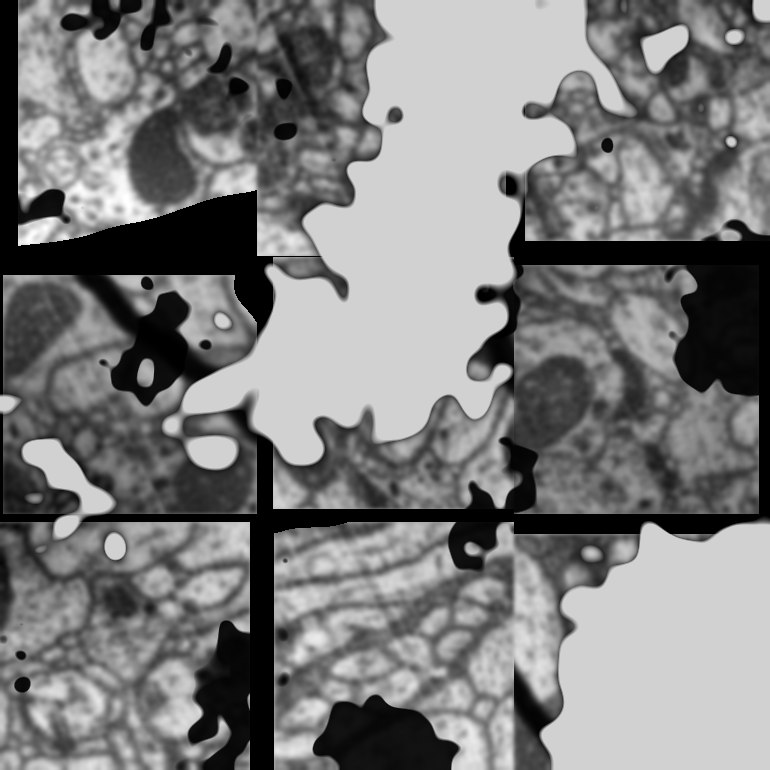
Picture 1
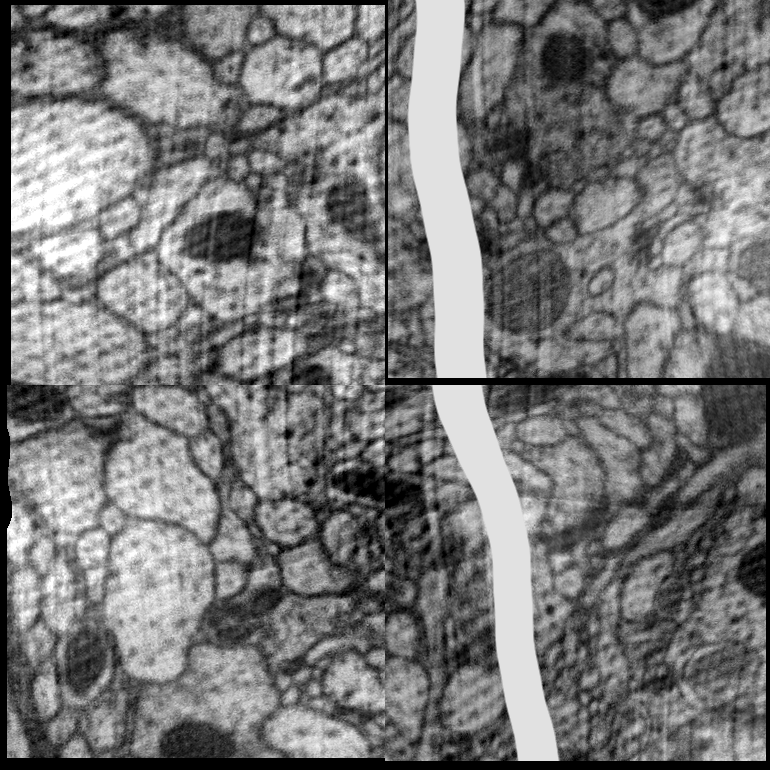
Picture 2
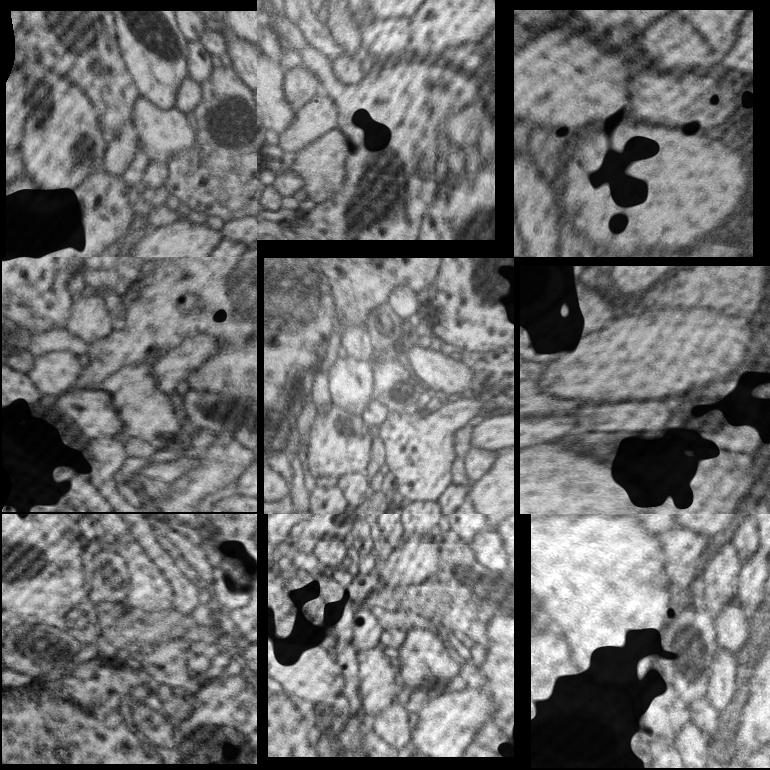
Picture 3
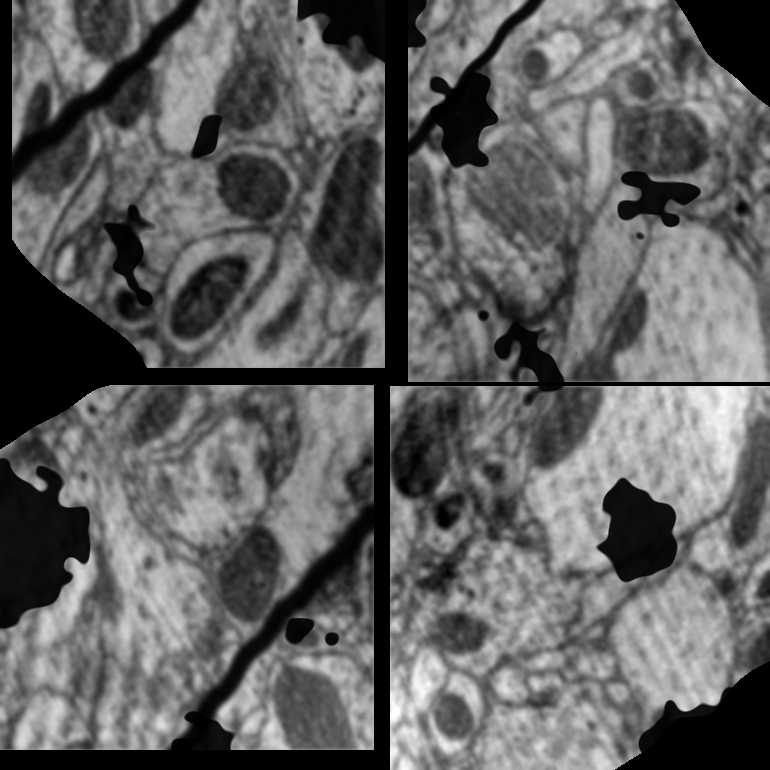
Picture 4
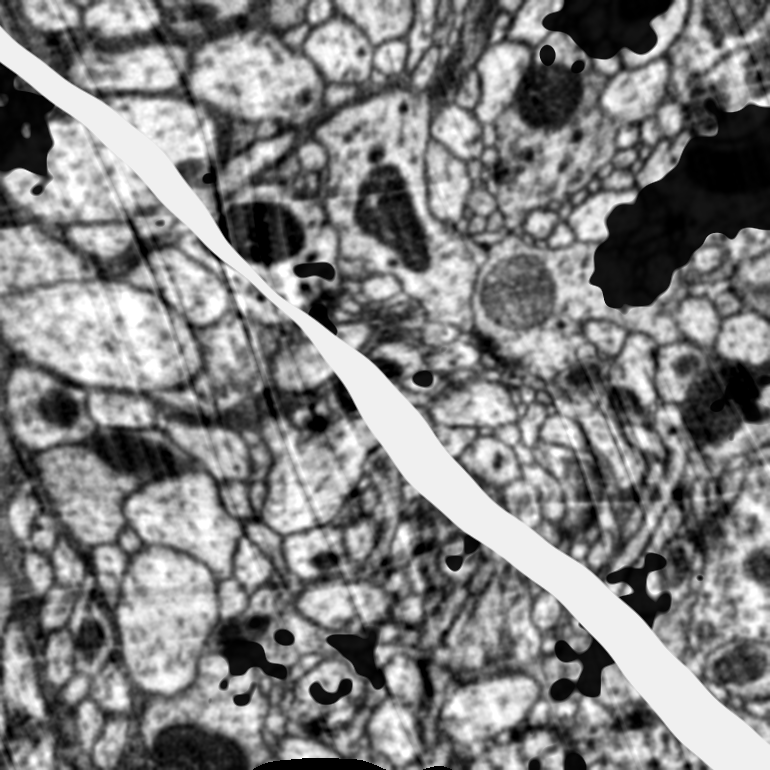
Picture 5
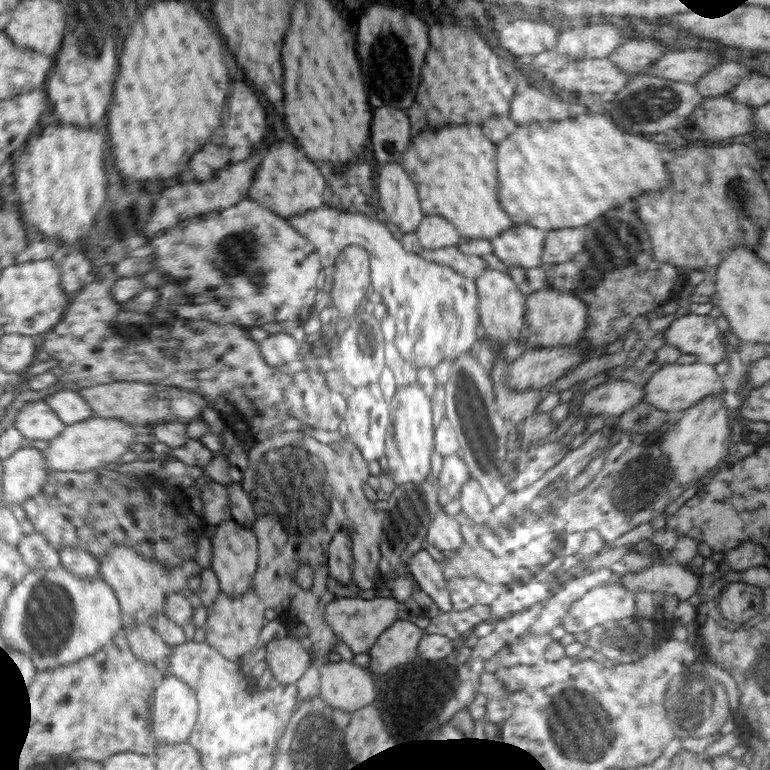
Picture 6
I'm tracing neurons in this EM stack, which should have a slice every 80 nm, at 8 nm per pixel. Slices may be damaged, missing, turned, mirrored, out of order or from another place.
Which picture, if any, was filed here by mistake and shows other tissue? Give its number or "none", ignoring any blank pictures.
4

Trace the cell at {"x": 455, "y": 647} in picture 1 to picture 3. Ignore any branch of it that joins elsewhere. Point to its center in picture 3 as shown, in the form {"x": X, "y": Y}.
{"x": 721, "y": 573}

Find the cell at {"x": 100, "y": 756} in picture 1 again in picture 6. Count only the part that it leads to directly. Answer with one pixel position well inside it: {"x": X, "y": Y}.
{"x": 608, "y": 396}

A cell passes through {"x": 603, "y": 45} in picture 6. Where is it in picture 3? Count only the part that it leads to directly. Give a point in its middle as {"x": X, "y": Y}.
{"x": 752, "y": 575}

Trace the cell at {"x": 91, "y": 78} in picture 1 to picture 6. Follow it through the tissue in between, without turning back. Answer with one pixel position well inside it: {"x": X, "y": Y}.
{"x": 235, "y": 555}

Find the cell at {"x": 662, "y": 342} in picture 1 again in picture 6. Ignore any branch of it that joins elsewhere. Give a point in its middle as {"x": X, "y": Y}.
{"x": 698, "y": 441}

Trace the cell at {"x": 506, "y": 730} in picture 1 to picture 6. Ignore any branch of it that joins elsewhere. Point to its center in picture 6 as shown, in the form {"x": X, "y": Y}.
{"x": 451, "y": 169}

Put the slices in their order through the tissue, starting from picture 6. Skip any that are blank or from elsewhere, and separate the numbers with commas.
6, 2, 3, 5, 1

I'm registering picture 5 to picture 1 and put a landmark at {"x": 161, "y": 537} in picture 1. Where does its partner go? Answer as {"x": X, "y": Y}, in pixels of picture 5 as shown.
{"x": 195, "y": 590}

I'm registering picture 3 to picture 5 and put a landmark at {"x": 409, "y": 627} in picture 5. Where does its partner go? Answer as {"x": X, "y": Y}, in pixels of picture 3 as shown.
{"x": 357, "y": 598}

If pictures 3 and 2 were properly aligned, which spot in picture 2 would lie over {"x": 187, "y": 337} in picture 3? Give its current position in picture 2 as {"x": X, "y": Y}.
{"x": 605, "y": 310}

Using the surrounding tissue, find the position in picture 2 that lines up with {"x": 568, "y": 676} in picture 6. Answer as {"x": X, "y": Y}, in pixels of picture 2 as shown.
{"x": 723, "y": 560}

